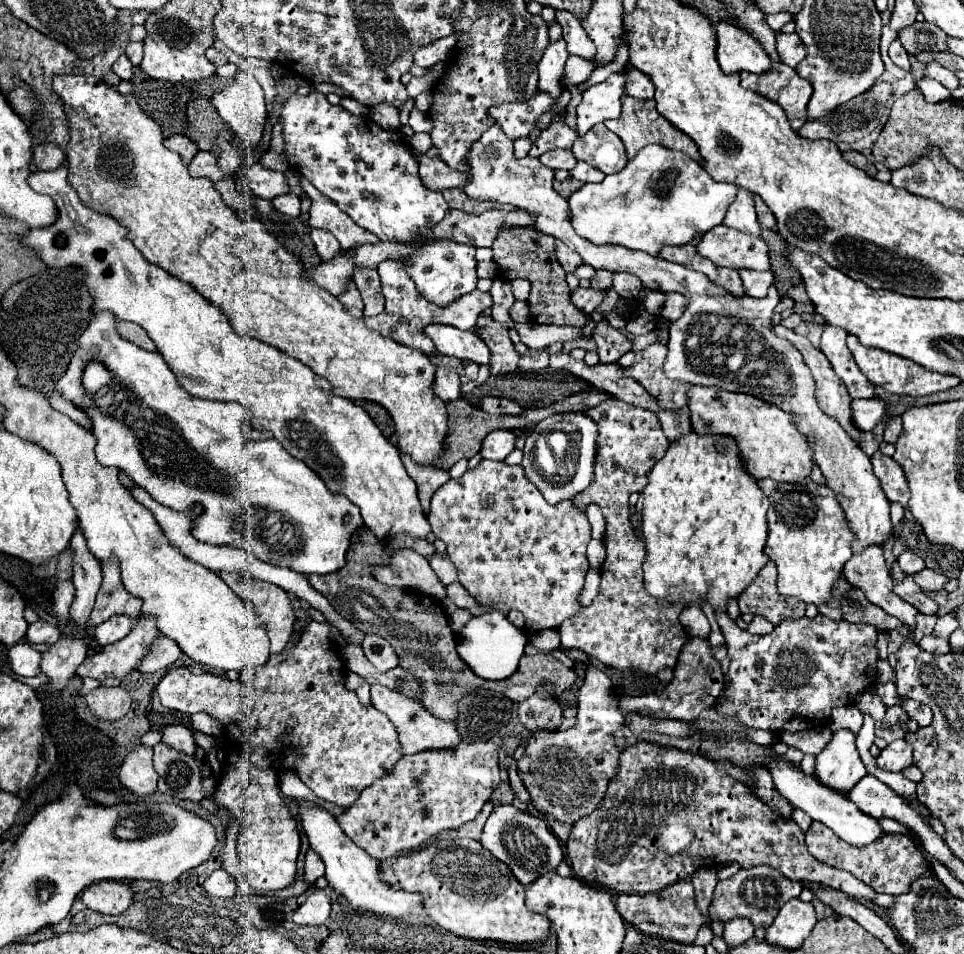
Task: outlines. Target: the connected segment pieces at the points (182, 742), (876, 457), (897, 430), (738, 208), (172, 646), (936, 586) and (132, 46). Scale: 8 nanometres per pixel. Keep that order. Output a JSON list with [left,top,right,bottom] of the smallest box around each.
[[163,724,197,754],[871,450,909,506],[885,418,903,444],[723,188,761,236],[139,636,183,672],[915,568,947,592],[125,42,143,66]]

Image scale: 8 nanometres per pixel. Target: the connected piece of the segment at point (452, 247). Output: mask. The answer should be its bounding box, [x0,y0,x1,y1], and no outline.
[405,240,477,306]

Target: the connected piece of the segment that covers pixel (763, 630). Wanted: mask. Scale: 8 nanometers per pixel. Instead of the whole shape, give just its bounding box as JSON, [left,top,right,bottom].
[749,616,773,636]

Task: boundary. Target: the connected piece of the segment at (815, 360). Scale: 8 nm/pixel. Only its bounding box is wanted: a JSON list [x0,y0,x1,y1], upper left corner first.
[773,324,865,442]

